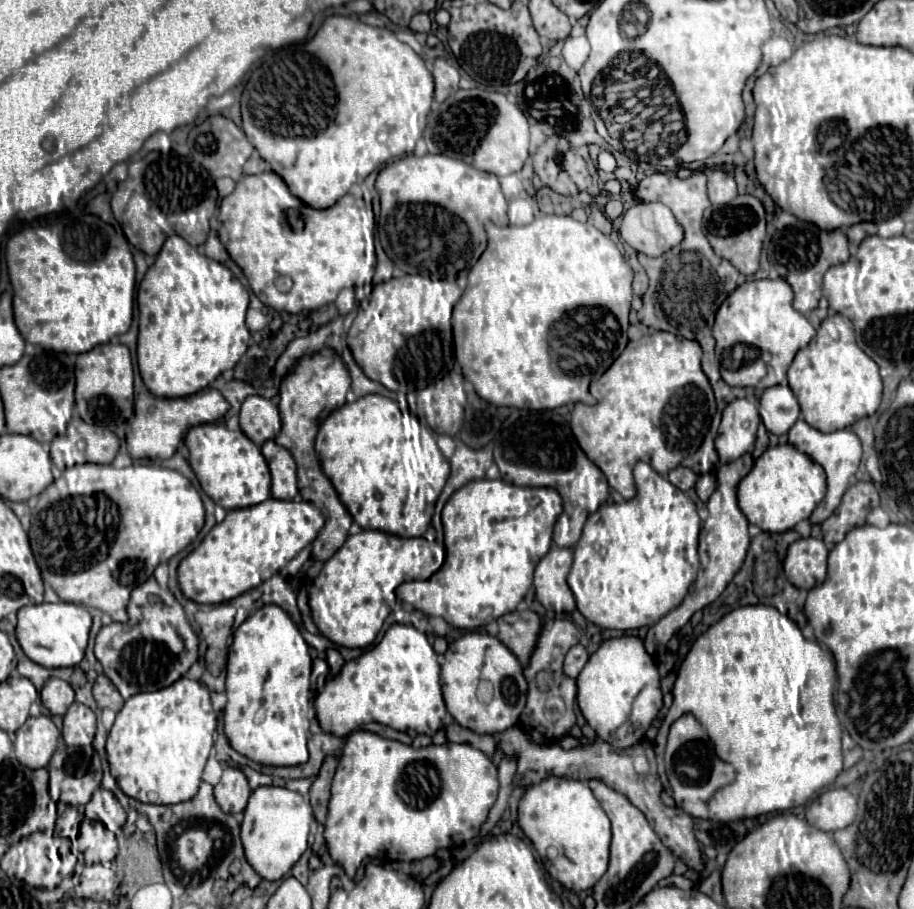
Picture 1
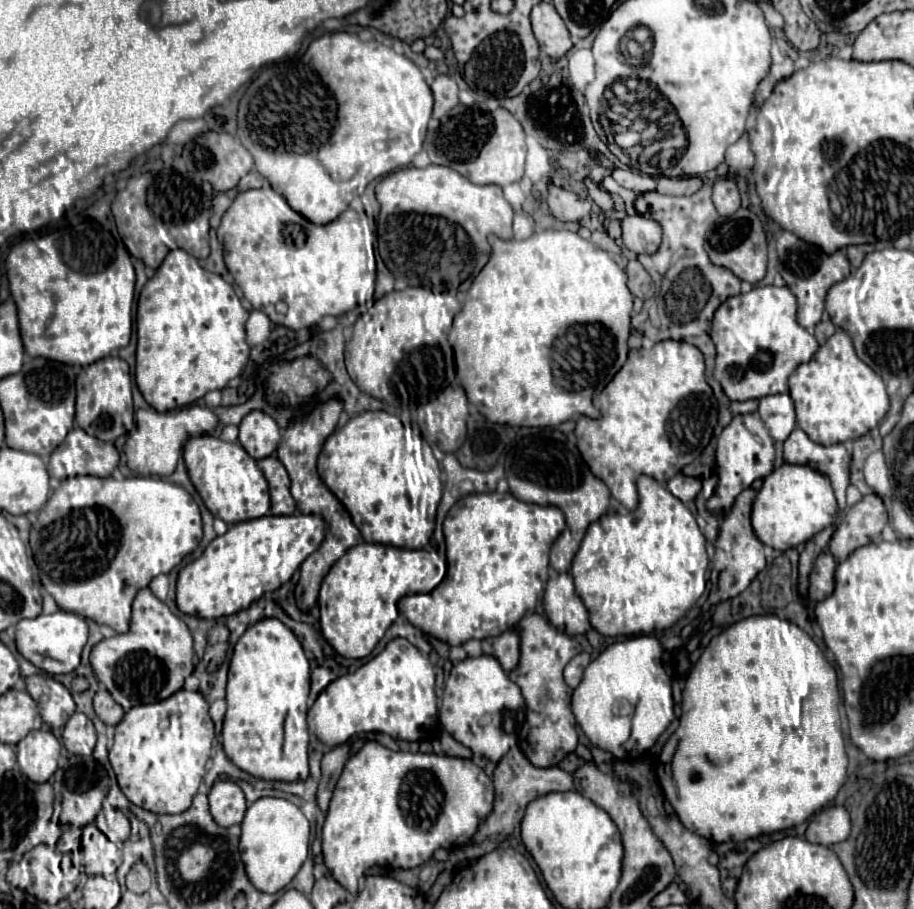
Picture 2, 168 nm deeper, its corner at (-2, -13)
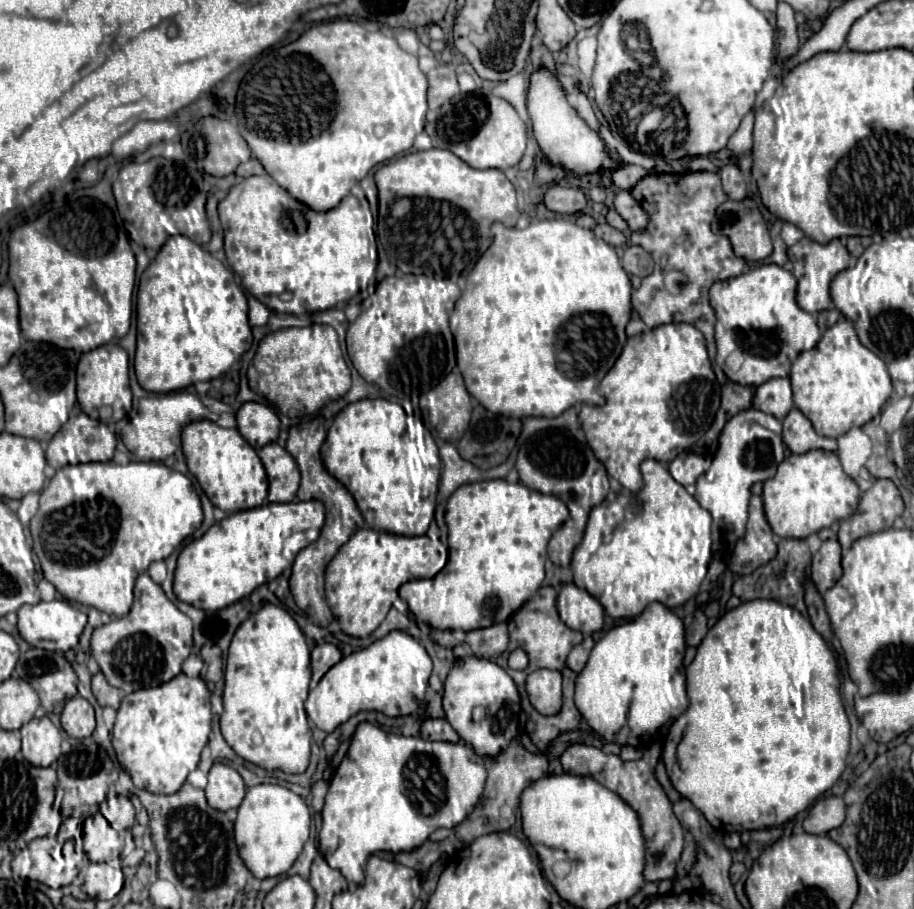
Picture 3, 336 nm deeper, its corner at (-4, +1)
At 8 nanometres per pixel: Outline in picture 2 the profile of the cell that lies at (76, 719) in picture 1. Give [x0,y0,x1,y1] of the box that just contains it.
[62,712,96,756]

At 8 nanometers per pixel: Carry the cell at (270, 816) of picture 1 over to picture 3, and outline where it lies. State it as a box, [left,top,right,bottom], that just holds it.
[234,784,310,880]

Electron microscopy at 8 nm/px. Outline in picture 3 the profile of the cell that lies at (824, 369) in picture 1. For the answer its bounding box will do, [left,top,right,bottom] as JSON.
[790,318,892,438]

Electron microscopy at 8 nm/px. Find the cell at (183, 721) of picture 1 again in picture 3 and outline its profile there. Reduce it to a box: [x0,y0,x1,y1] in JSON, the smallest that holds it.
[112,674,210,794]

